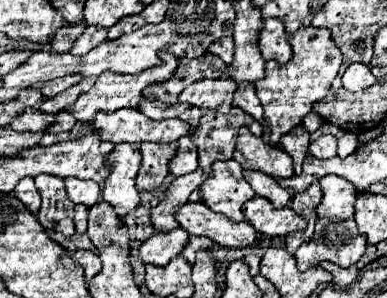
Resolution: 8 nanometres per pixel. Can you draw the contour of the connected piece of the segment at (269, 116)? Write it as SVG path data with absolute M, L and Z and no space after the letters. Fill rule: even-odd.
M302 25L290 35L292 59L286 65L276 61L266 63L266 77L258 81L256 95L264 107L264 115L270 129L270 141L278 143L282 135L302 123L302 119L312 111L312 105L326 97L338 69L342 65L342 53L330 37L330 31L316 29L312 25Z

